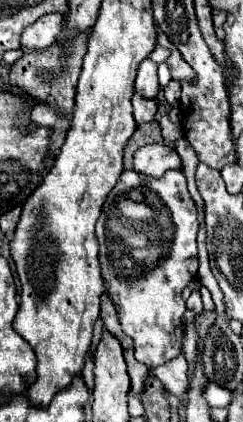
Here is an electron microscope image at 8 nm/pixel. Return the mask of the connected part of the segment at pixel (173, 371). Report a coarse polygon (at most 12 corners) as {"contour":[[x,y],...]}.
{"contour":[[185,356],[151,368],[169,394],[181,396],[189,386]]}

